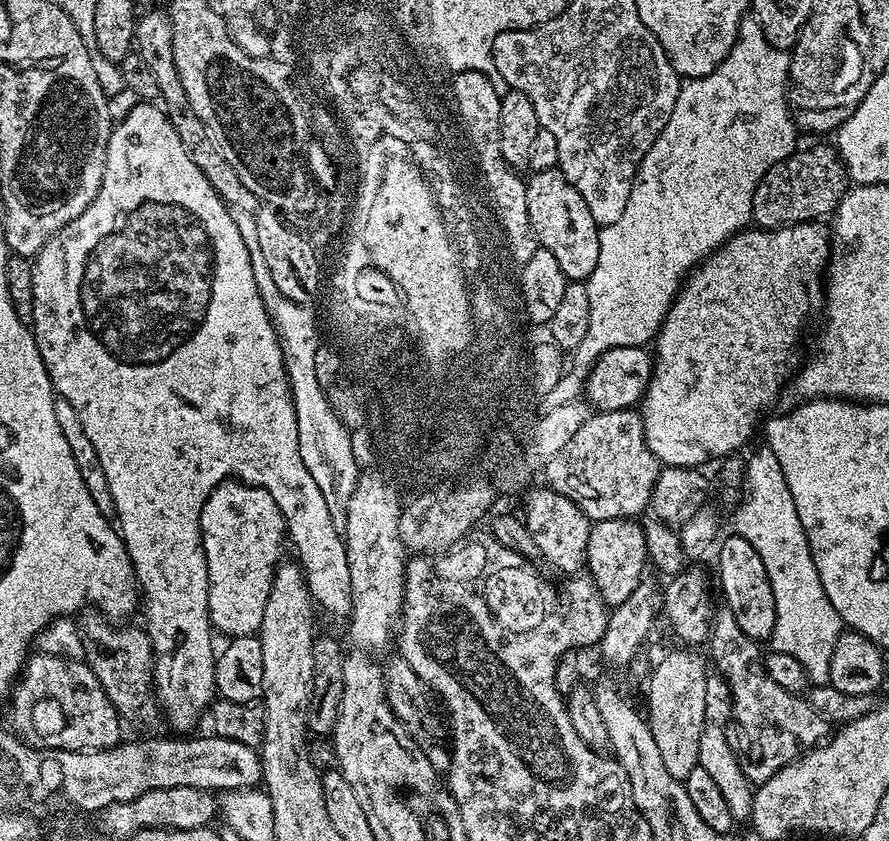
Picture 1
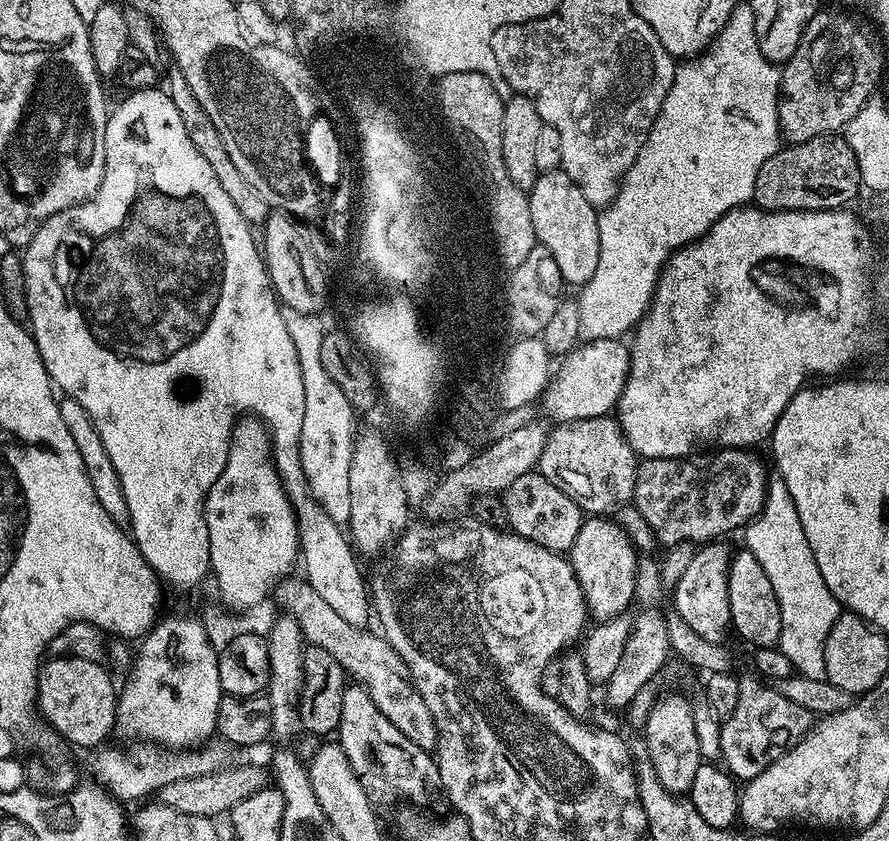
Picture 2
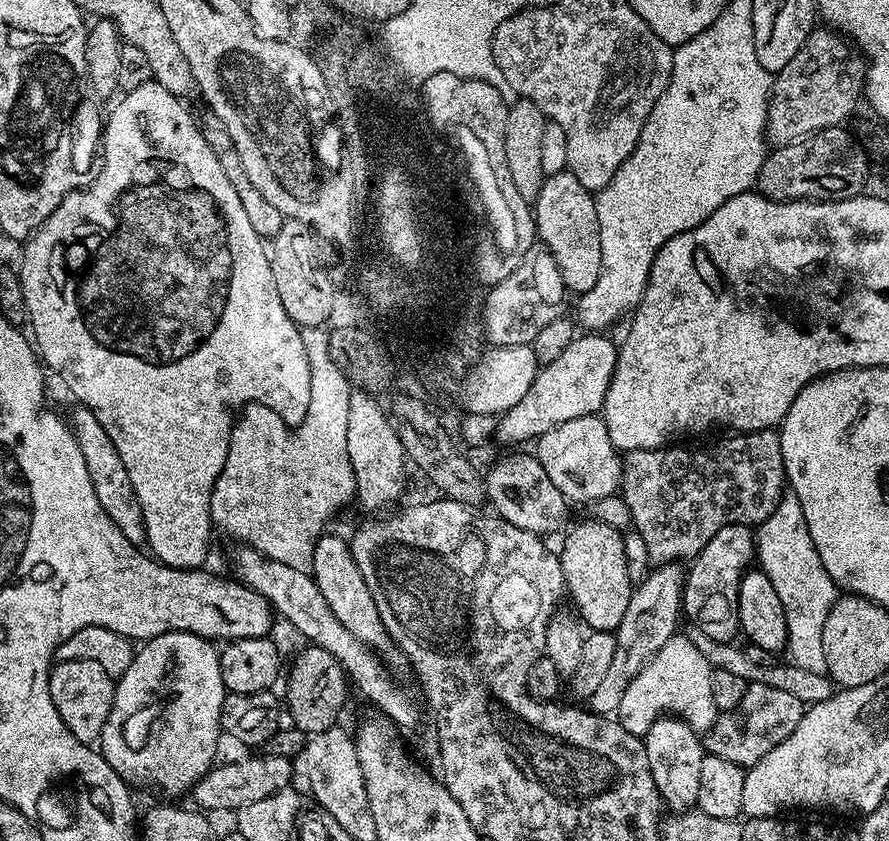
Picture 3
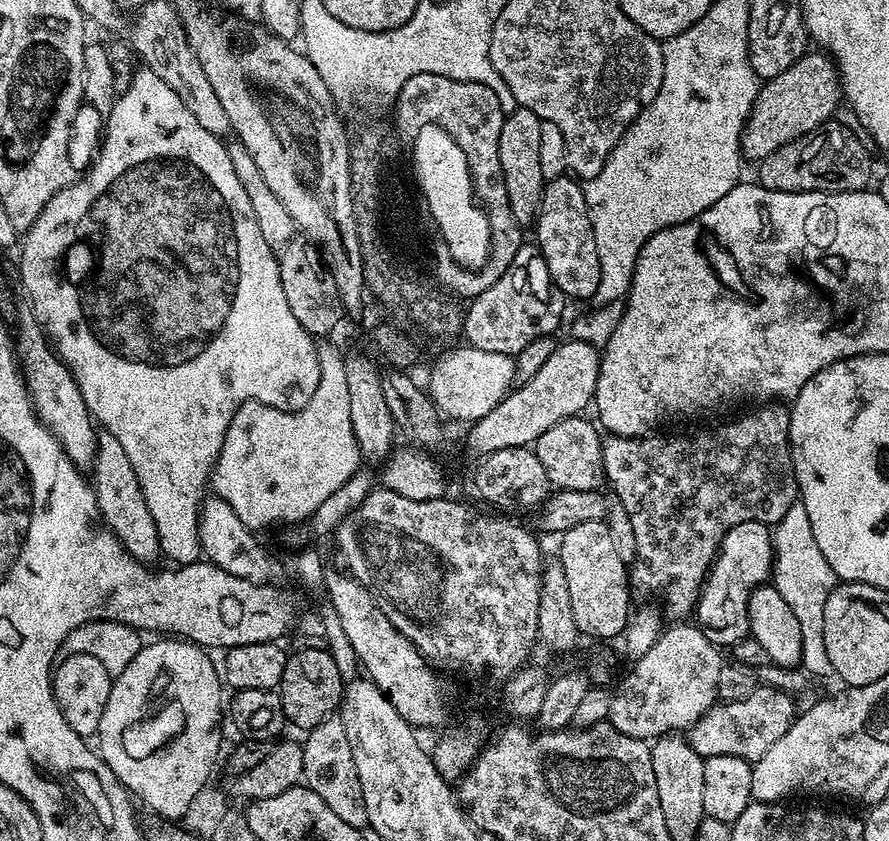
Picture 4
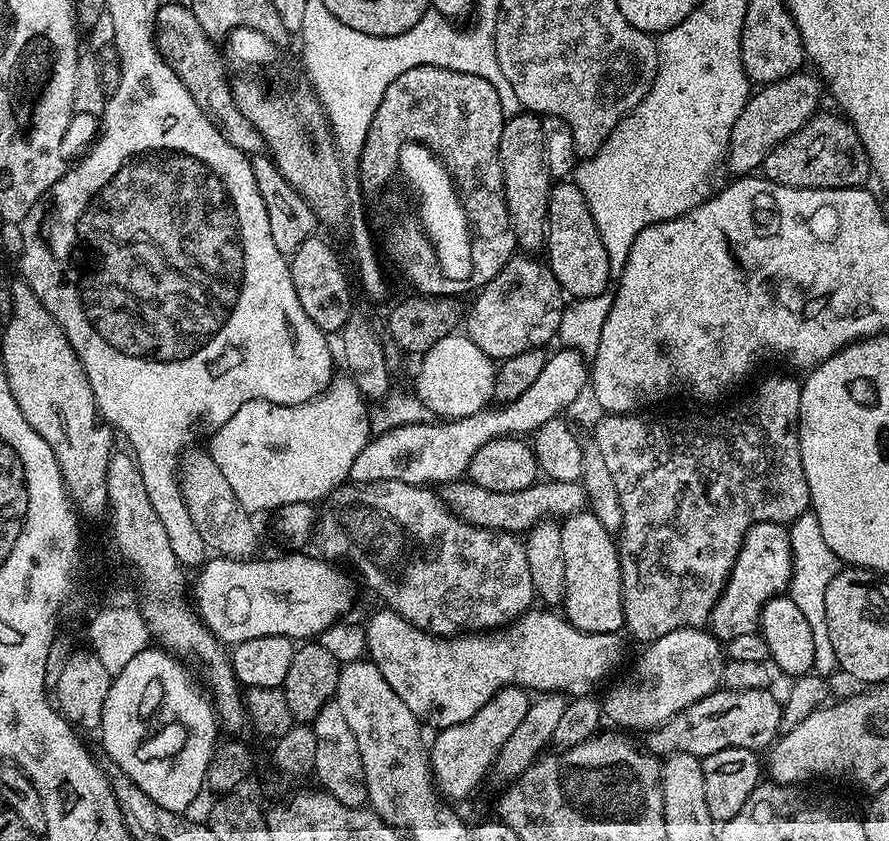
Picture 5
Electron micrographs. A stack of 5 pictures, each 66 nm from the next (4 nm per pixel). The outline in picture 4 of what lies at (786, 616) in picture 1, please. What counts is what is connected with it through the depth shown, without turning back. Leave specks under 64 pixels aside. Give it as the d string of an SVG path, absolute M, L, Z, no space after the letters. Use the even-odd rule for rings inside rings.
M797 502L782 514L782 518L775 521L772 533L772 574L771 583L786 598L790 610L794 610L794 618L798 618L798 626L802 626L802 658L800 664L803 671L809 677L833 675L830 666L830 658L826 655L826 638L824 637L824 615L826 614L826 598L830 598L832 589L836 587L838 581L830 562L826 562L826 557L822 555L822 550L818 550L818 542L814 542L814 530L810 526L810 517L806 514L804 505Z

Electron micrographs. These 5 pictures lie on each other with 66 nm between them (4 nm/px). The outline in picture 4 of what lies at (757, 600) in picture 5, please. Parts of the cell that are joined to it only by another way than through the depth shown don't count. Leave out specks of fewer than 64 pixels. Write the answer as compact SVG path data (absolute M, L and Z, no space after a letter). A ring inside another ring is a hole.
M762 520L738 522L724 535L708 577L700 590L694 613L702 634L717 646L731 646L749 635L748 603L752 591L769 583L772 574L772 533Z

